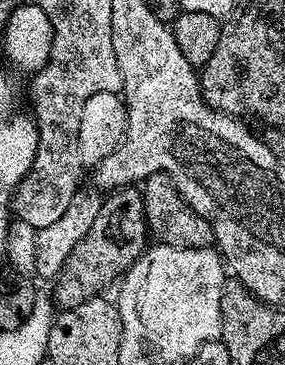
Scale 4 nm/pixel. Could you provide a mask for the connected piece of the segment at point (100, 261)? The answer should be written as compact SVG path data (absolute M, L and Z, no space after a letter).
M137 186L120 187L103 199L106 200L93 212L95 220L92 227L68 254L63 268L53 280L52 299L62 311L84 305L84 301L89 299L99 298L105 292L102 290L109 283L117 284L127 269L147 250L148 228L141 190Z

